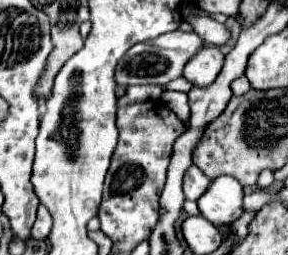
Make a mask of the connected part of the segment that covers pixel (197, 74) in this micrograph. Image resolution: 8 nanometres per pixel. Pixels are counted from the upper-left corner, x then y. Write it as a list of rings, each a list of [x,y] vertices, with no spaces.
[[[203,45],[195,53],[195,57],[189,59],[187,67],[183,69],[183,77],[197,87],[205,87],[215,81],[221,67],[223,67],[223,53],[219,51],[219,47]]]

